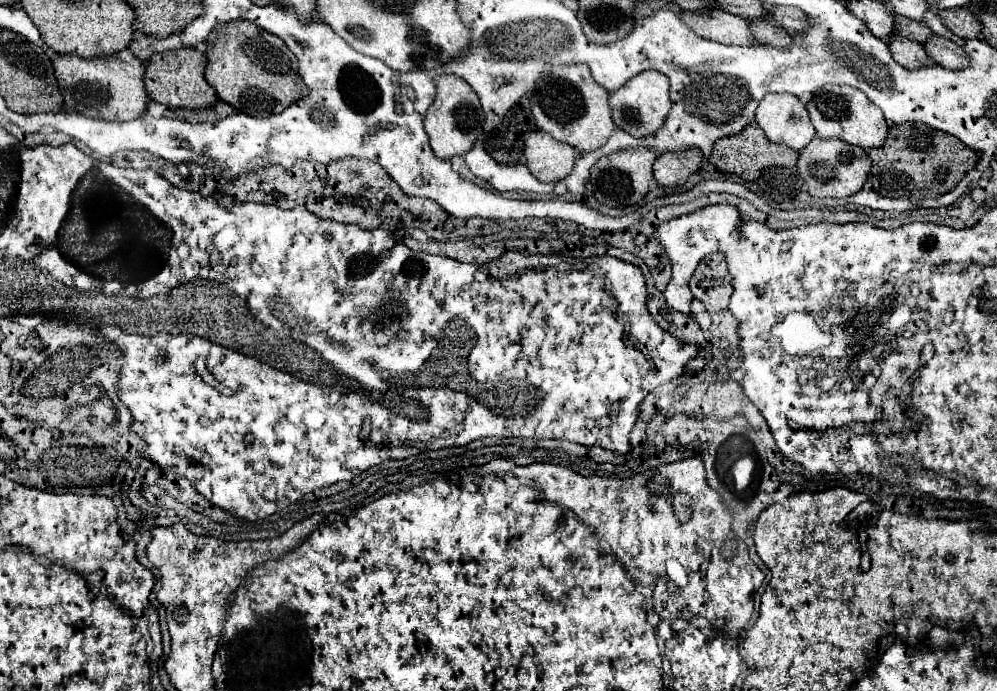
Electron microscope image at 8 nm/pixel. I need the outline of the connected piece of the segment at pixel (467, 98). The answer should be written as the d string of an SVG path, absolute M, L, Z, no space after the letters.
M454 74L438 76L434 82L436 82L438 92L436 92L432 106L426 112L424 128L426 128L426 134L430 136L430 146L434 154L442 160L450 160L452 156L466 154L474 146L478 134L482 132L484 112L480 108L480 100L476 92L460 76L454 76Z

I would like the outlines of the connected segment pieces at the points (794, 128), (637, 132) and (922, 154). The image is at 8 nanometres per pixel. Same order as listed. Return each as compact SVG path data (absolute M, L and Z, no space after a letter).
M766 94L756 108L756 122L770 142L794 150L808 146L816 134L806 106L790 94Z
M646 70L628 80L622 88L618 88L614 94L610 94L610 108L612 108L612 120L618 128L626 130L634 138L646 138L652 136L664 122L670 112L670 96L668 96L668 78L662 72Z
M900 124L892 126L888 130L886 142L878 150L868 150L868 156L872 160L872 170L870 170L870 184L874 192L890 198L902 198L902 196L912 196L914 192L922 192L922 198L938 198L946 192L950 192L964 176L976 166L976 152L970 152L958 138L946 136L944 132L938 132L934 128L926 128L926 124Z

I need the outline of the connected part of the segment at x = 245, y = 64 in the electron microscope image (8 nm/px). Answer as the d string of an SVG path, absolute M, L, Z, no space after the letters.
M246 20L220 24L210 34L206 56L206 80L216 88L220 100L228 102L242 114L260 118L280 114L310 92L298 74L298 60L288 46L278 36Z

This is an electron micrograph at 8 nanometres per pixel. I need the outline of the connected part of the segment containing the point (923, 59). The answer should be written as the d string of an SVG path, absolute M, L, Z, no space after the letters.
M898 34L890 36L890 52L892 52L894 60L908 70L916 70L916 68L932 64L930 56L926 54L926 50L920 42L910 42Z

